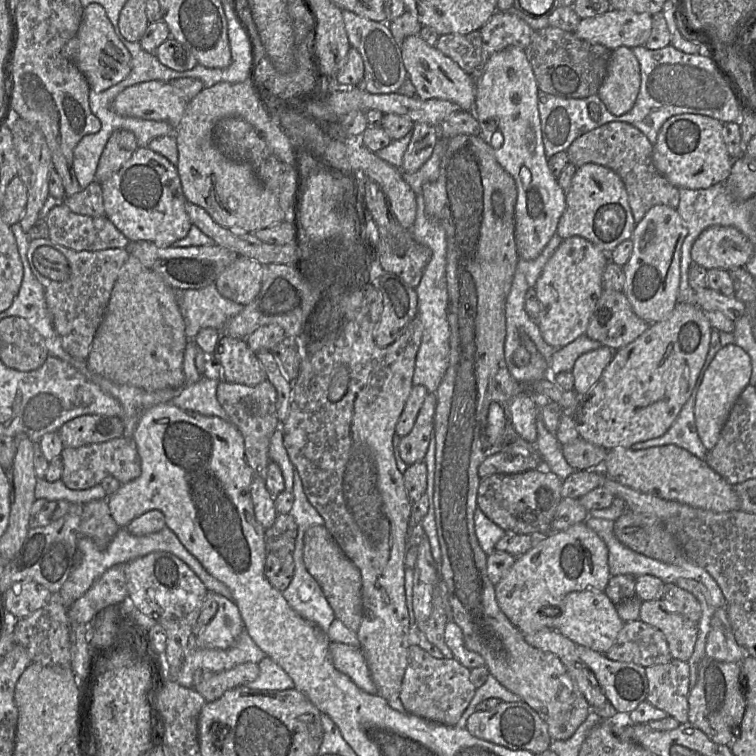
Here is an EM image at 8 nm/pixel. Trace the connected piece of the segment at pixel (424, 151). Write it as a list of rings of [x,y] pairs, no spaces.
[[[414,123],[412,136],[403,155],[401,170],[403,174],[418,171],[430,158],[440,138],[436,126],[426,123]]]

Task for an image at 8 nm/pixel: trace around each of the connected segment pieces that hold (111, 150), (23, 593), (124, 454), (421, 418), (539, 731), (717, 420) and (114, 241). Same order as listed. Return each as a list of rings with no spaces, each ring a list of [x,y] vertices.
[[[115,130],[102,152],[95,174],[95,182],[100,185],[131,158],[138,148],[135,135],[127,130]]]
[[[23,580],[6,590],[1,599],[8,613],[22,618],[44,607],[50,596],[51,592],[44,586],[32,580]]]
[[[119,437],[107,442],[87,444],[80,447],[64,447],[61,453],[63,471],[61,481],[72,490],[86,490],[99,485],[108,476],[127,484],[140,475],[140,458],[132,438]]]
[[[428,392],[412,430],[400,439],[399,453],[407,465],[424,460],[432,436],[436,402],[436,393]]]
[[[502,701],[488,711],[474,712],[466,722],[466,730],[473,736],[514,750],[527,750],[536,755],[549,749],[552,739],[547,725],[539,714],[523,701]]]
[[[736,344],[722,346],[705,370],[695,399],[694,417],[699,438],[708,451],[717,444],[731,409],[749,385],[751,372],[750,356]]]
[[[58,202],[46,217],[49,239],[75,251],[126,249],[130,241],[106,217],[73,212]]]

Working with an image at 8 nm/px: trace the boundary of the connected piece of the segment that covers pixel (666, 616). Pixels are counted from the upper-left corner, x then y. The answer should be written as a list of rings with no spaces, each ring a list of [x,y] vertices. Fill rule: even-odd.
[[[664,599],[642,601],[639,620],[659,629],[665,636],[672,659],[688,662],[698,638],[698,627],[683,618]]]

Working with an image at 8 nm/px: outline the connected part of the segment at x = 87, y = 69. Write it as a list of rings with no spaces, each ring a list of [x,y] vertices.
[[[98,3],[89,4],[84,8],[77,34],[64,46],[64,54],[85,76],[91,90],[96,92],[104,91],[121,82],[132,68],[129,51],[117,37],[105,9]]]

